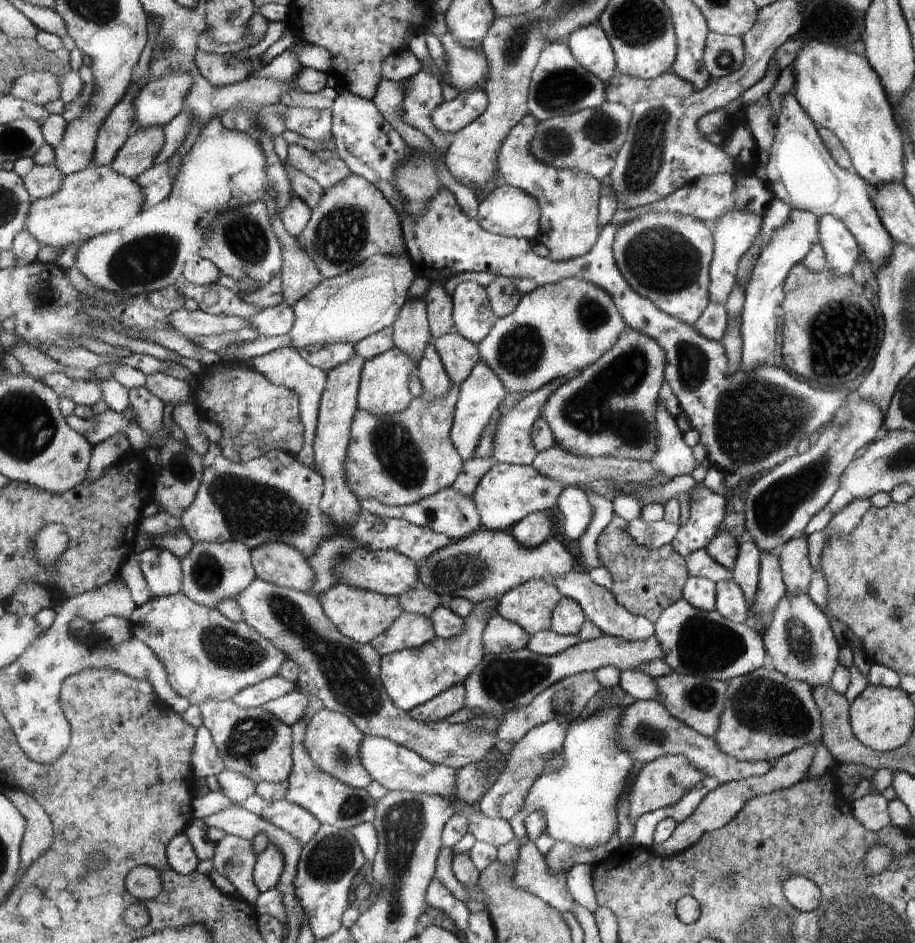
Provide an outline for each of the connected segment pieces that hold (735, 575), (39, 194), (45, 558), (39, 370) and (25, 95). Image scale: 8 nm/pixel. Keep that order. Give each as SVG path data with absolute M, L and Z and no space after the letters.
M746 536L737 539L739 555L732 569L732 582L737 584L751 607L757 593L758 584L758 555L760 551L753 540Z
M34 164L33 168L22 177L25 189L33 200L52 196L62 186L64 175L55 165Z
M51 524L37 536L38 560L44 565L53 565L69 547L69 536L59 524Z
M26 342L17 343L8 352L20 361L24 373L35 378L41 378L57 371L63 373L65 370L65 366Z
M42 71L28 73L15 82L11 94L35 105L45 106L61 99L61 88L57 80L53 74Z

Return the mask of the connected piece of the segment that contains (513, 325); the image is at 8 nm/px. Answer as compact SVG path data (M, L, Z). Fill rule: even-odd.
M571 278L561 283L550 283L524 294L517 309L504 318L497 318L492 332L478 345L481 361L500 377L509 393L526 396L543 386L568 375L577 374L597 363L620 337L629 330L624 317L617 309L612 295L588 281Z

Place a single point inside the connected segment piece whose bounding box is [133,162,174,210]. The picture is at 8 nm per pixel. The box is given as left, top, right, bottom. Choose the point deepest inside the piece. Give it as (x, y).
(156, 186)

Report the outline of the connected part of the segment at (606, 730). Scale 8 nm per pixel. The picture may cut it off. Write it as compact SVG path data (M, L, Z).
M608 701L600 711L576 721L568 728L562 768L542 775L531 786L523 808L508 821L516 838L527 836L523 820L536 811L545 814L548 825L546 832L556 842L594 850L608 844L618 834L619 800L636 761L620 744L620 729L625 714L626 710L624 712L617 701Z

